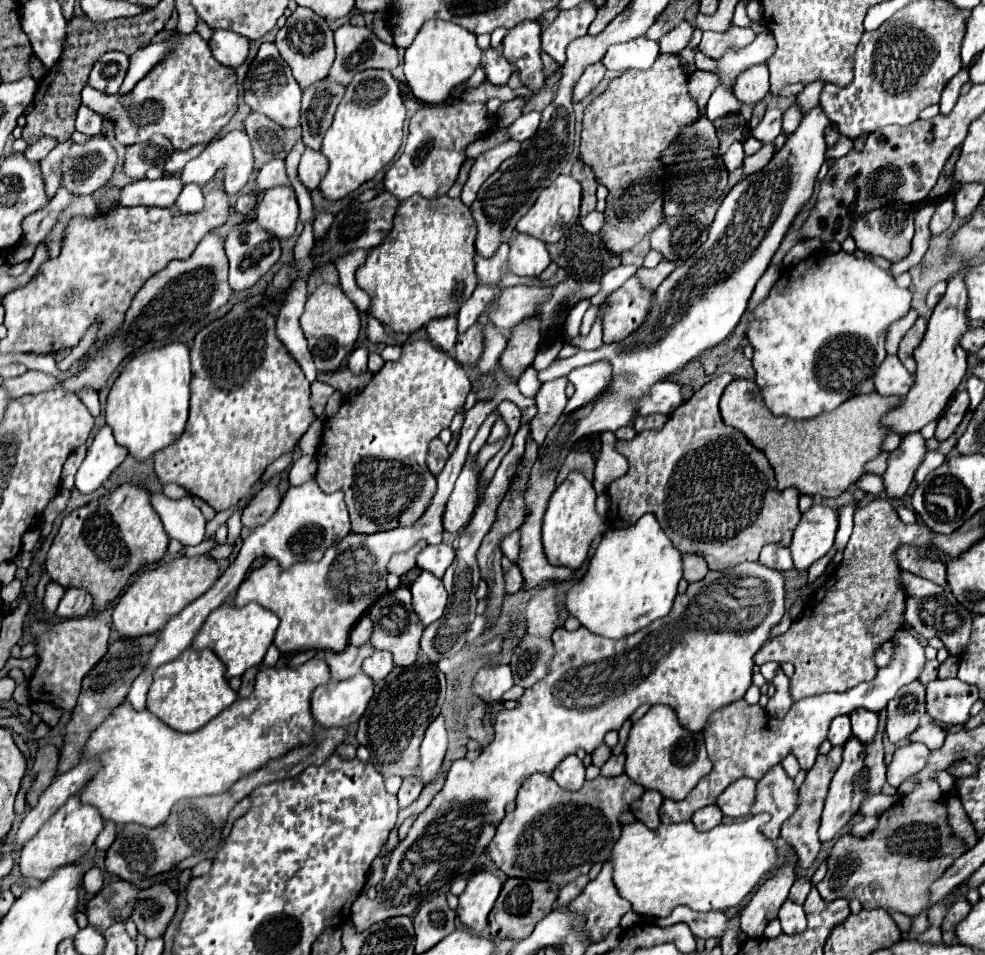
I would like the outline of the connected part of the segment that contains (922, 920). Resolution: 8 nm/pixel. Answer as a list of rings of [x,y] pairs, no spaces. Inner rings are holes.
[[[921,912],[915,918],[911,918],[911,936],[919,936],[921,932],[925,932],[927,926],[929,926],[929,922],[927,922],[927,914],[925,912]]]

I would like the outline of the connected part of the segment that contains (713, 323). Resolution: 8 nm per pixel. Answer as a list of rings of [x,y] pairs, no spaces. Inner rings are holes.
[[[817,106],[811,114],[803,116],[799,128],[791,134],[791,138],[787,138],[785,146],[775,152],[763,172],[755,172],[755,176],[743,178],[725,196],[709,228],[709,240],[701,244],[701,248],[687,262],[683,262],[681,268],[671,272],[669,278],[665,278],[663,284],[655,290],[653,308],[647,316],[647,322],[639,330],[621,342],[603,344],[599,350],[579,350],[571,358],[555,360],[549,368],[537,372],[539,380],[553,380],[567,376],[567,372],[573,368],[605,358],[613,364],[613,384],[609,392],[603,394],[597,402],[587,404],[573,414],[561,416],[539,448],[539,458],[533,464],[529,482],[523,492],[527,516],[519,526],[521,552],[517,566],[523,576],[523,590],[539,588],[555,580],[569,580],[573,576],[573,570],[569,568],[551,566],[541,544],[541,520],[547,510],[547,502],[555,492],[555,478],[559,468],[563,466],[571,446],[587,434],[601,434],[607,430],[615,432],[621,426],[633,424],[637,416],[635,402],[639,396],[647,394],[651,384],[675,374],[703,350],[727,340],[747,310],[753,288],[767,270],[791,222],[813,194],[819,168],[825,160],[827,144],[823,132],[827,126],[829,120],[821,106]]]

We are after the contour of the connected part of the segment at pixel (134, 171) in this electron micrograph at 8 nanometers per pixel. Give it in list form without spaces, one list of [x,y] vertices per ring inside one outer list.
[[[155,134],[147,142],[127,146],[125,162],[123,162],[123,172],[129,178],[133,178],[133,180],[145,178],[145,172],[149,168],[155,168],[155,166],[157,168],[165,168],[165,162],[169,160],[171,154],[173,154],[171,142],[165,136]]]

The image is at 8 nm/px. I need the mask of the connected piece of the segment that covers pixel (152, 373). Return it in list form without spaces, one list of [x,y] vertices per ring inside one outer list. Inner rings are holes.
[[[181,342],[131,358],[115,380],[105,404],[105,418],[115,440],[137,460],[147,460],[157,450],[173,444],[183,434],[189,416],[189,382],[189,348]]]

